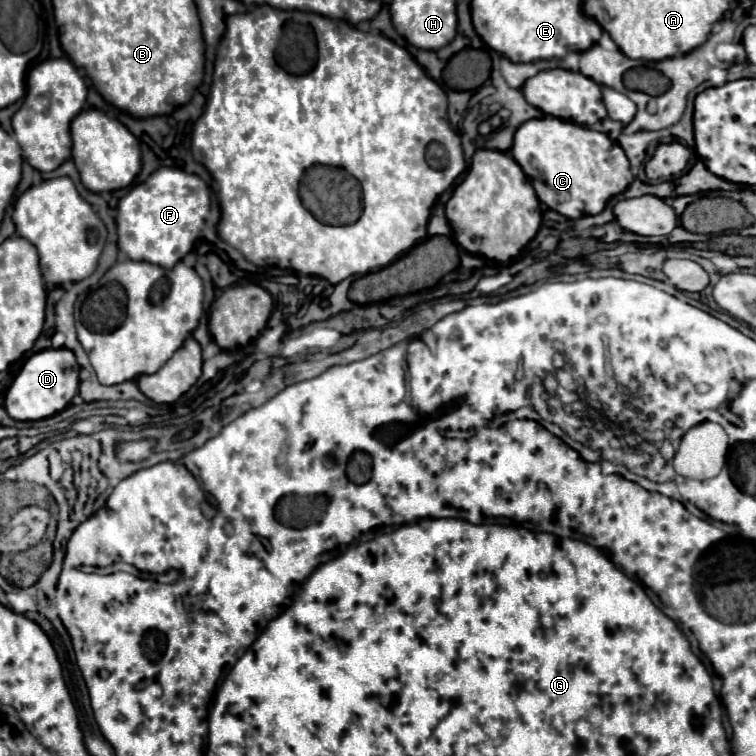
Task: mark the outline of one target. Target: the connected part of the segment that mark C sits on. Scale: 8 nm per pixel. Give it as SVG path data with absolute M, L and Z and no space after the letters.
M550 115L518 127L512 157L528 175L538 199L570 219L600 213L610 197L620 195L632 183L630 161L616 141L606 133Z

